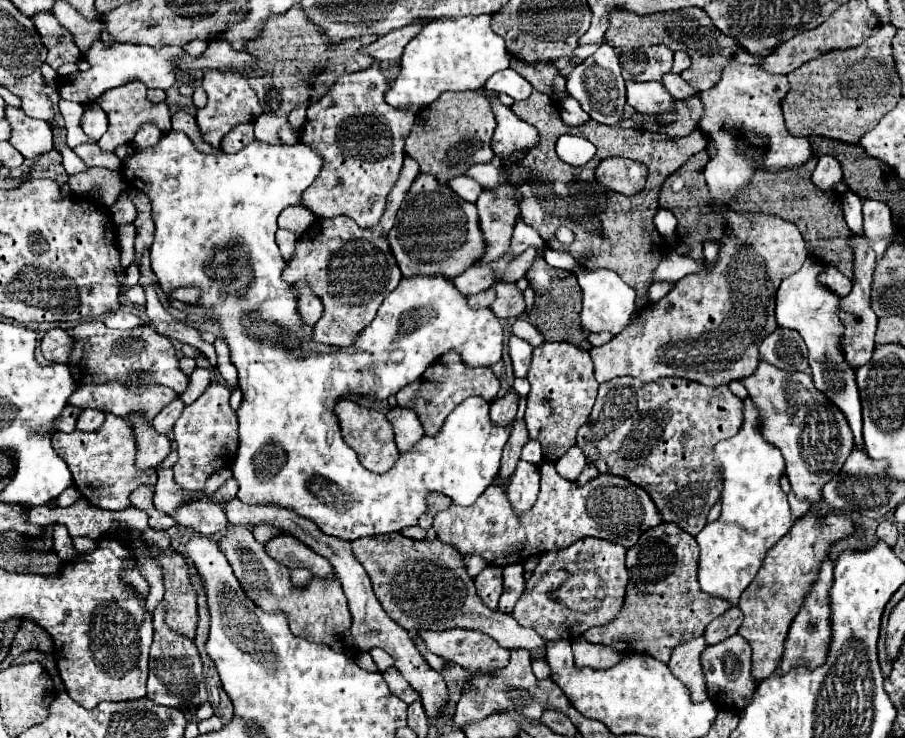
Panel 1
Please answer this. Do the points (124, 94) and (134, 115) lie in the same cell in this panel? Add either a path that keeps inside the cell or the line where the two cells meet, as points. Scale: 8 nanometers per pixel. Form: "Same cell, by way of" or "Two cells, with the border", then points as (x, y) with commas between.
Same cell, by way of (127, 106)

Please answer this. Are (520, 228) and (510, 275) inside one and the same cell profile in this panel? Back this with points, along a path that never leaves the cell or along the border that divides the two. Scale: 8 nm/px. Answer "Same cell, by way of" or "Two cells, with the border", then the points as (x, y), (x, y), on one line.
Two cells, with the border (514, 256), (521, 255), (521, 253), (524, 253), (529, 247), (534, 247), (540, 254)

